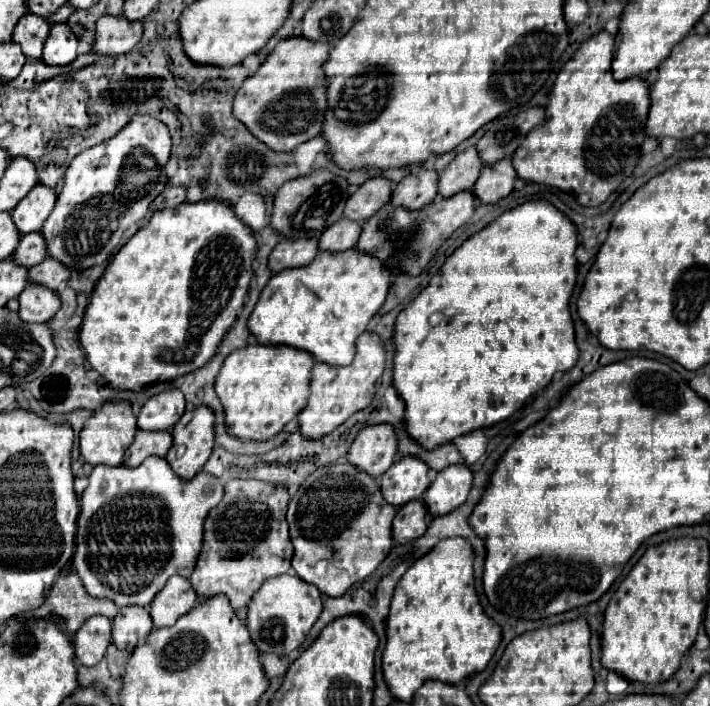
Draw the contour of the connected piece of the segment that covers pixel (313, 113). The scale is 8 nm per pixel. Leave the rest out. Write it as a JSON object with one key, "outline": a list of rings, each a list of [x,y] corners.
{"outline":[[[288,37],[280,39],[274,51],[266,57],[260,69],[248,77],[236,93],[234,99],[234,115],[242,121],[256,139],[262,139],[274,151],[292,151],[300,143],[306,143],[322,133],[322,119],[326,115],[326,75],[322,67],[328,59],[330,45],[328,43],[314,43],[310,39]]]}

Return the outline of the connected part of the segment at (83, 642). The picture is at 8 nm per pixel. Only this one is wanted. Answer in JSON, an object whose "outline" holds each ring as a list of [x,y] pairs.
{"outline":[[[102,615],[90,617],[74,635],[76,659],[82,665],[96,665],[102,661],[112,643],[112,621]]]}

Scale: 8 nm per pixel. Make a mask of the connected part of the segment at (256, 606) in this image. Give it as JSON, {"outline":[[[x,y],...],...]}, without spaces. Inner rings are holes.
{"outline":[[[284,573],[268,579],[258,589],[254,599],[248,603],[246,625],[260,653],[268,651],[284,657],[302,645],[320,613],[322,613],[322,593],[314,585],[298,579],[294,573],[292,575]]]}

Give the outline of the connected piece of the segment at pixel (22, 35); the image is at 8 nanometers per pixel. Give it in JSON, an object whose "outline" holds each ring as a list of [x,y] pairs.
{"outline":[[[26,13],[18,25],[14,27],[14,35],[12,39],[22,45],[22,51],[26,57],[42,57],[42,47],[44,47],[44,41],[46,41],[46,35],[48,35],[48,29],[50,29],[50,23],[34,13]]]}

